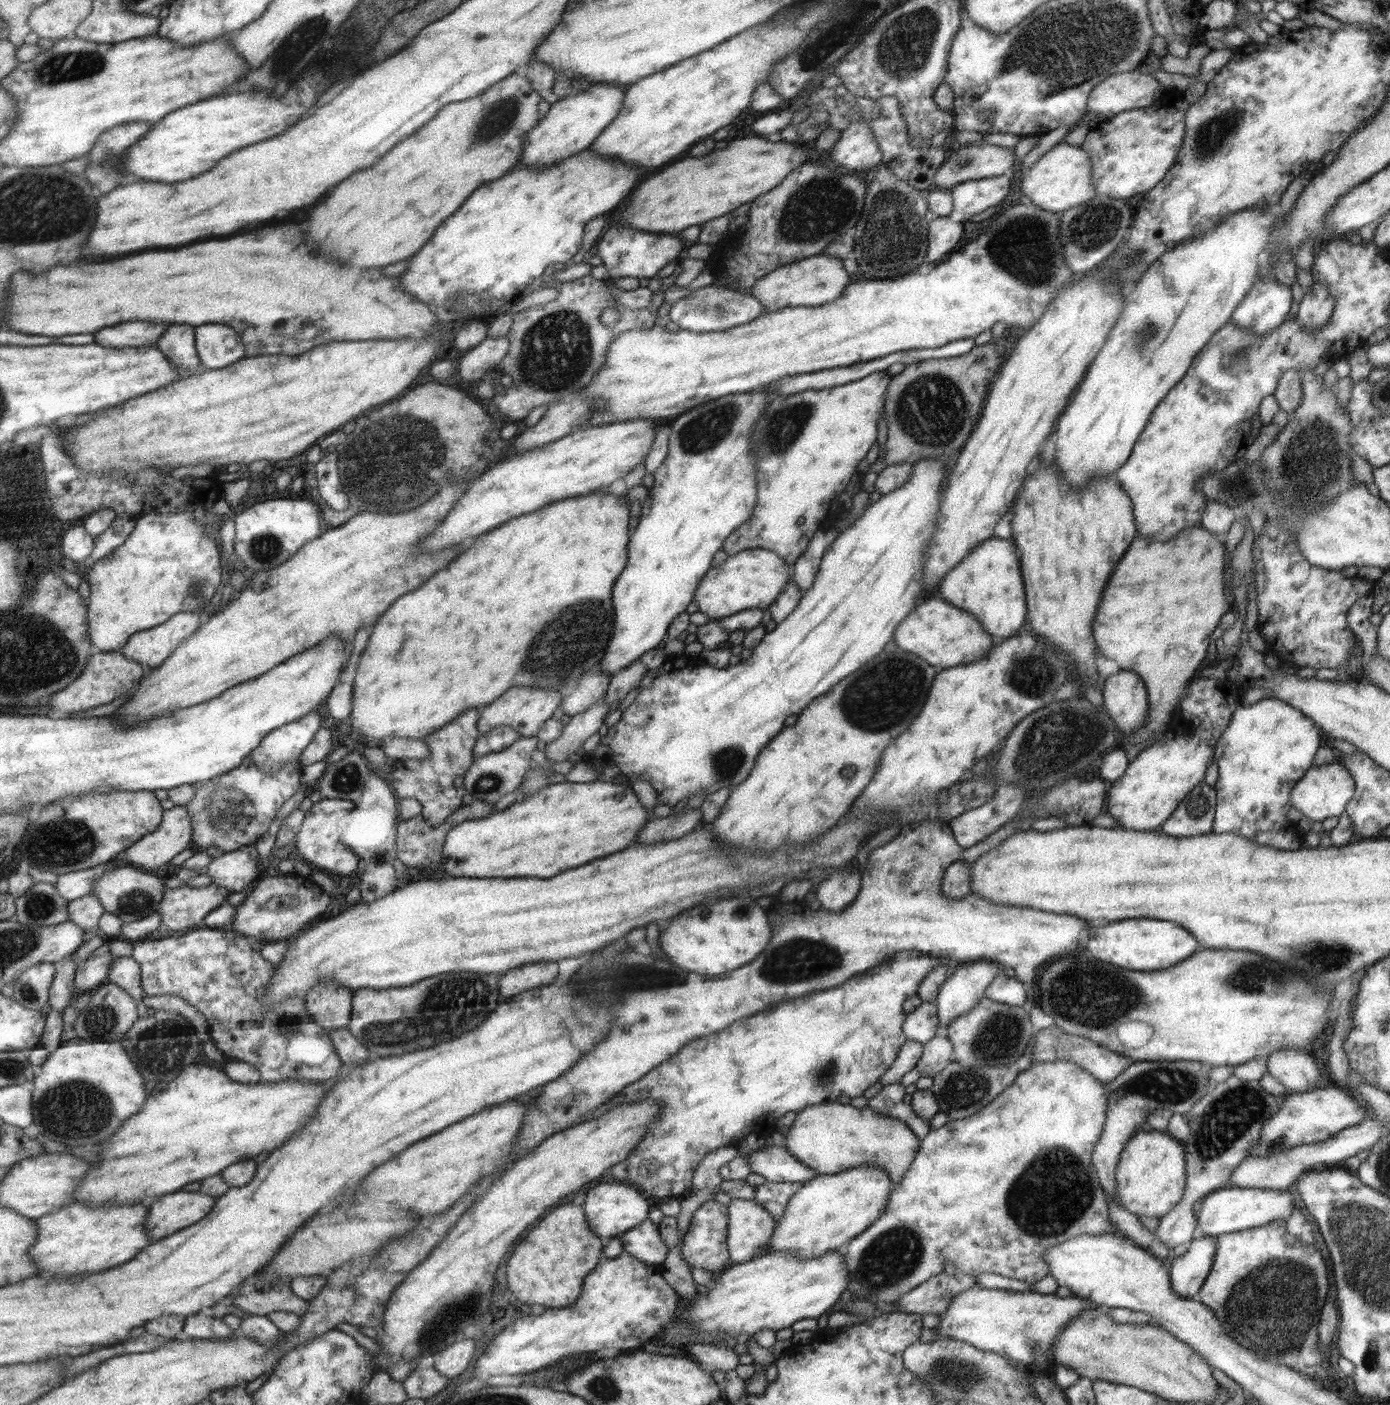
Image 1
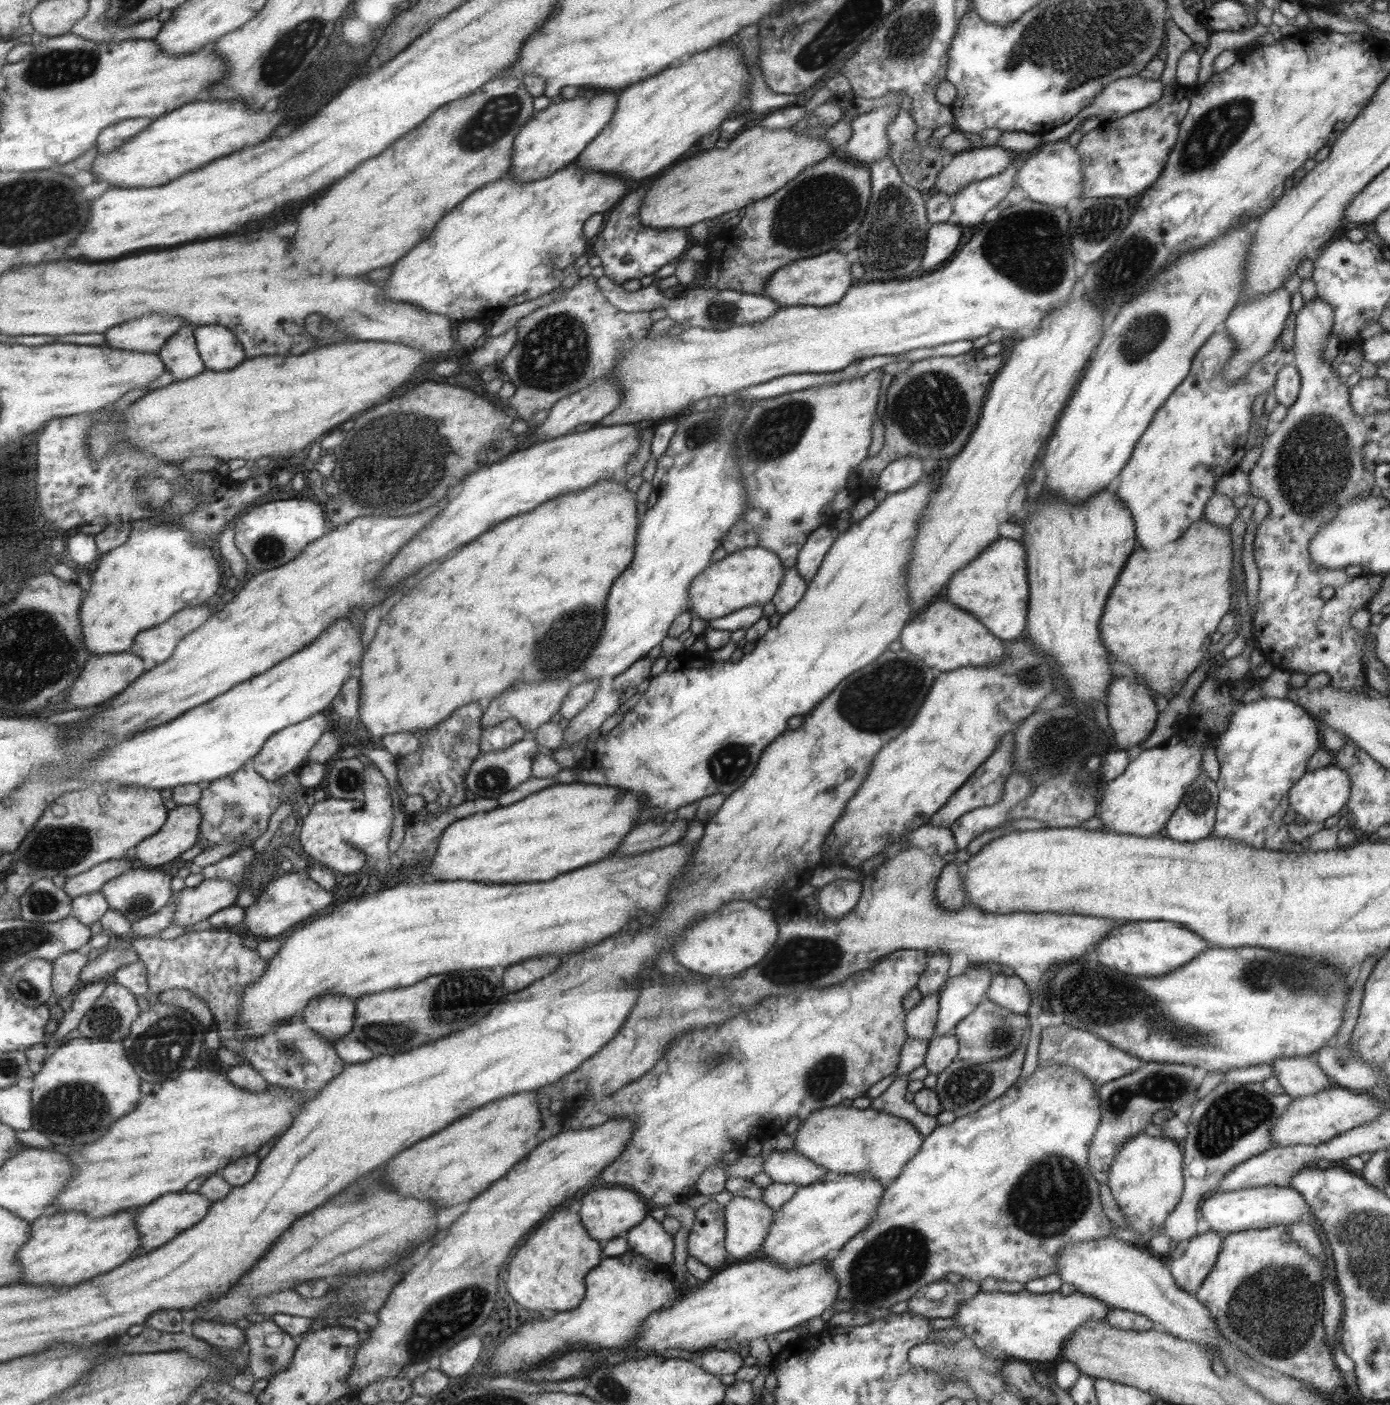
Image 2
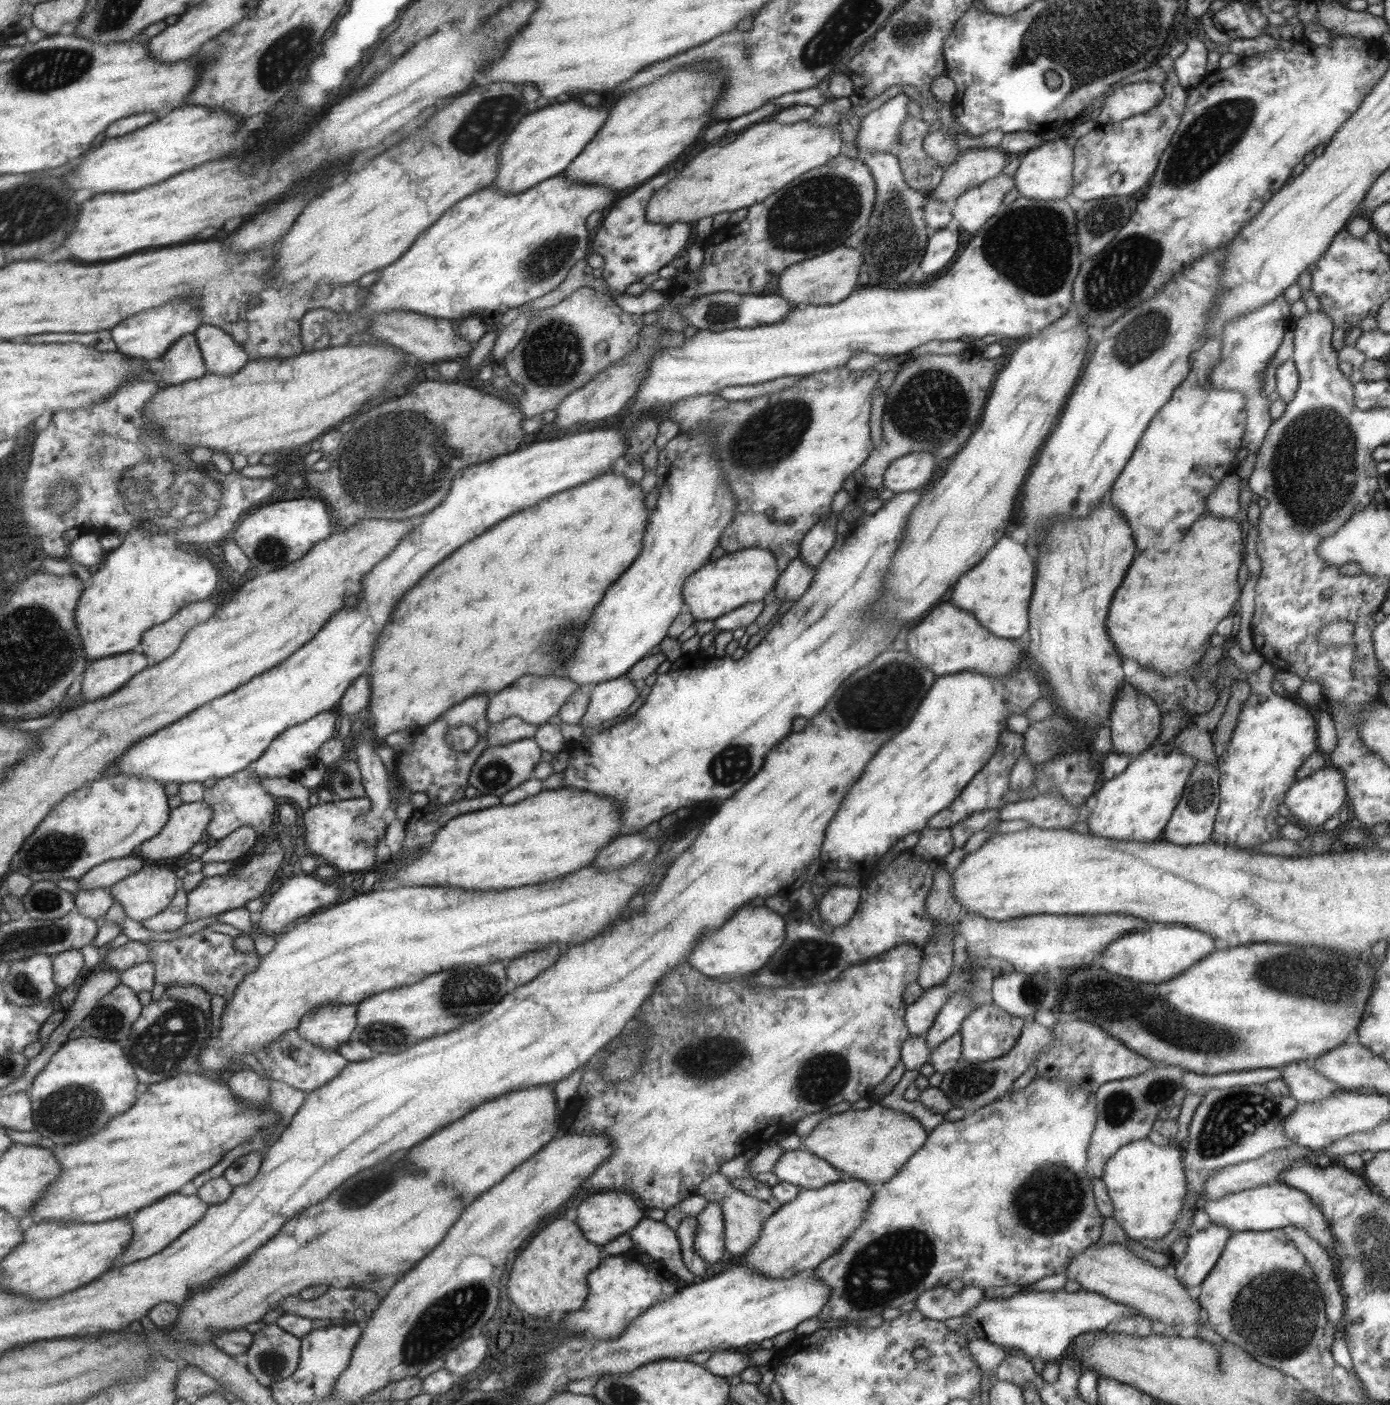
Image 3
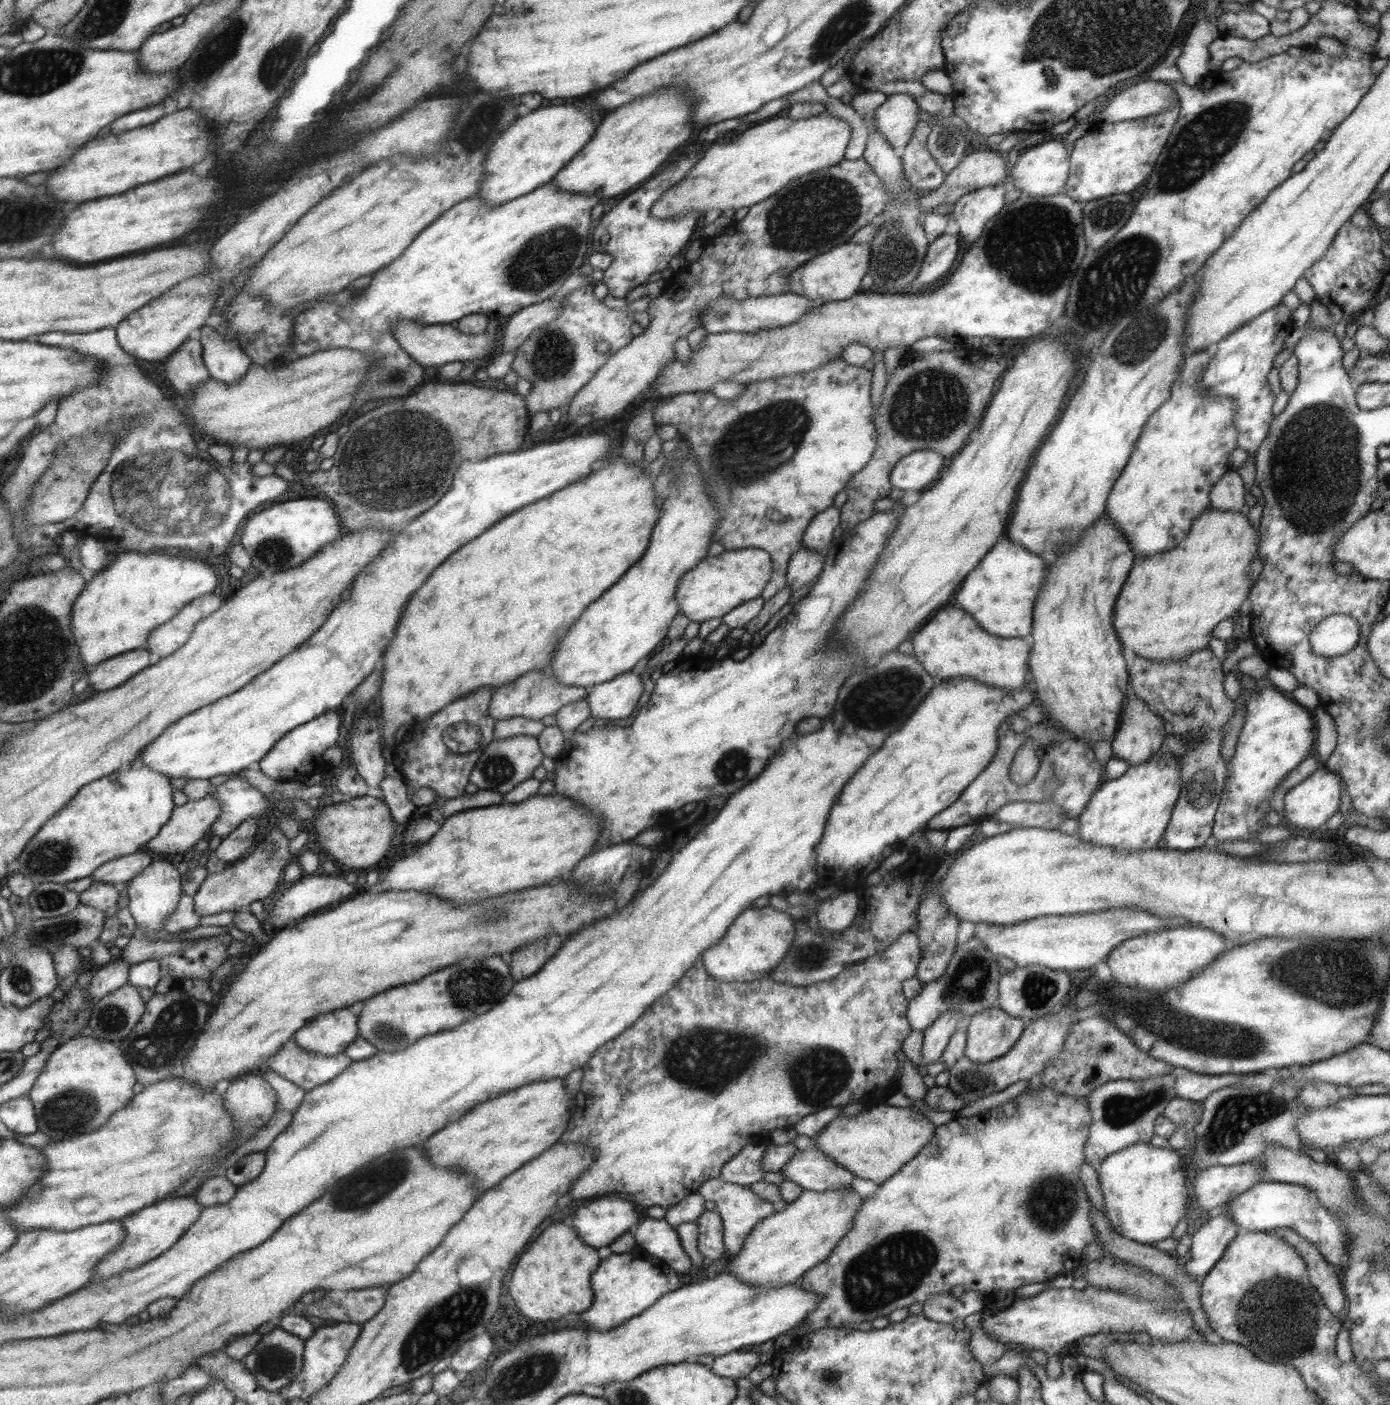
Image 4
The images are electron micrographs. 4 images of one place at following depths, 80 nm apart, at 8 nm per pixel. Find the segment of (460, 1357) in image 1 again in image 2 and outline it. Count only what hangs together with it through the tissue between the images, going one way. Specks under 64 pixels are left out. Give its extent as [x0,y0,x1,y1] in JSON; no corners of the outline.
[438,1334,481,1378]

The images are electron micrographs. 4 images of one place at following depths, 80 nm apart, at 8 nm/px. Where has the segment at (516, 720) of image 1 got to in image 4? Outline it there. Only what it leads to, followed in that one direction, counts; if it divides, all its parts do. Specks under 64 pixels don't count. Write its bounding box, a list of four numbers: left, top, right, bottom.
[488,670,589,721]

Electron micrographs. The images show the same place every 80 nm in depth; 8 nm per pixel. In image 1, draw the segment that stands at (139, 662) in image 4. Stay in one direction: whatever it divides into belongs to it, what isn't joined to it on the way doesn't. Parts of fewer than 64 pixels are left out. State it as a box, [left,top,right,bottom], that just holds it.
[48,650,143,717]

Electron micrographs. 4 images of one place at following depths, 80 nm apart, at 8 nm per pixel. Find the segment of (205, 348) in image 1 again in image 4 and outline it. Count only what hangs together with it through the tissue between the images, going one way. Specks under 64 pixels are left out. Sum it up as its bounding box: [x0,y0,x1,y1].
[194,325,252,384]

